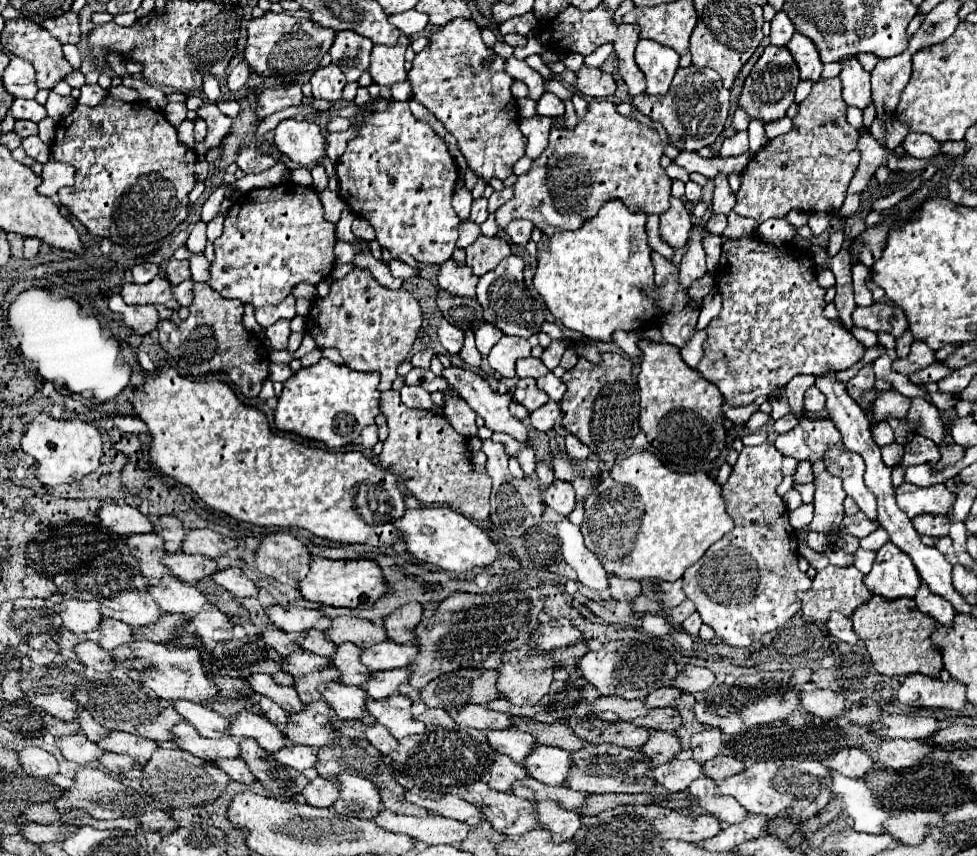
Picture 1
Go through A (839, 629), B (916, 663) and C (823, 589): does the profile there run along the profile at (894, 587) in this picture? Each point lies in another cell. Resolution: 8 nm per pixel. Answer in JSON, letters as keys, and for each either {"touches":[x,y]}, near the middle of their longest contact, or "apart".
{"A":"apart","B":{"touches":[891,599]},"C":{"touches":[866,585]}}

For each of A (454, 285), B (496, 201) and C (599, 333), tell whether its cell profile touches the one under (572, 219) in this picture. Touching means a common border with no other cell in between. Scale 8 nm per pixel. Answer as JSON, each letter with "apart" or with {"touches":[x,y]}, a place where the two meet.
{"A":"apart","B":{"touches":[506,201]},"C":{"touches":[596,215]}}

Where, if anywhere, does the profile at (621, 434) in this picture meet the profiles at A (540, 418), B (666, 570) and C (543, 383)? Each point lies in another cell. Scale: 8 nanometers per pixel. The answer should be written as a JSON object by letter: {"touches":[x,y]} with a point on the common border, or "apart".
{"A":{"touches":[560,412]},"B":{"touches":[622,458]},"C":{"touches":[565,390]}}

